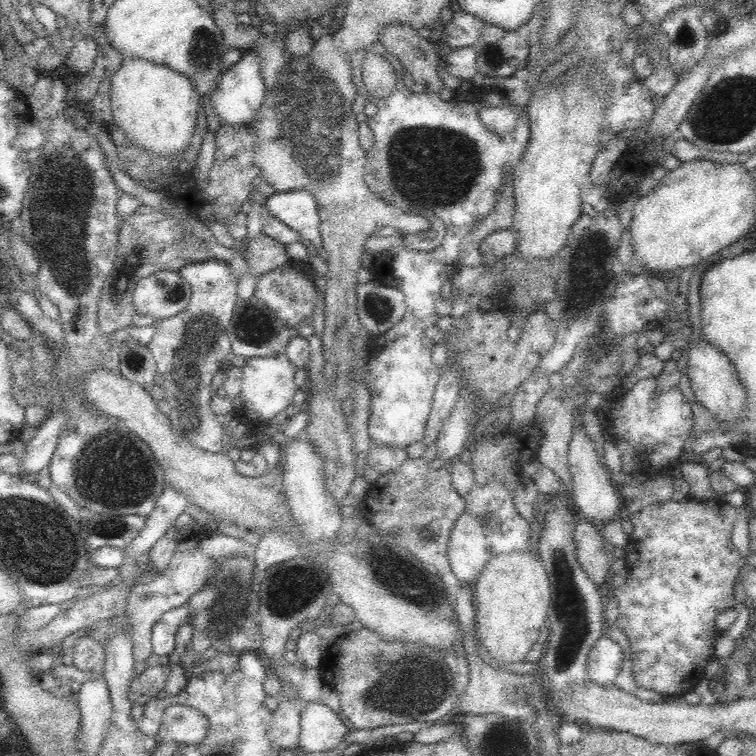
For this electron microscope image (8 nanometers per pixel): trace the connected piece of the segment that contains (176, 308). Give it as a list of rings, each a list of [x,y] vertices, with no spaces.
[[[160,270],[136,282],[133,305],[138,314],[162,320],[184,311],[191,299],[191,286],[179,271]]]

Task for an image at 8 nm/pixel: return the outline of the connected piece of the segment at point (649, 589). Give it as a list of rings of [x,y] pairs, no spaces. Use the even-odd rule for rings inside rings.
[[[686,496],[681,501],[669,499],[652,503],[629,515],[633,531],[628,536],[623,554],[628,576],[623,586],[612,589],[620,611],[616,626],[630,641],[631,674],[638,687],[664,697],[676,694],[682,698],[694,691],[705,676],[707,662],[714,657],[714,642],[723,633],[717,631],[715,620],[720,612],[738,603],[734,597],[734,585],[746,561],[732,545],[731,534],[736,519],[742,514],[749,516],[746,507],[745,504],[732,506],[722,498],[696,501]]]

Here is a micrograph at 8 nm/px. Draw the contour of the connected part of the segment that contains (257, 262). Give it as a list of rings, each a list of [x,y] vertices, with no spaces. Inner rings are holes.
[[[264,233],[246,240],[243,257],[248,263],[250,275],[260,278],[263,274],[282,266],[289,259],[284,244],[276,242],[271,236]]]

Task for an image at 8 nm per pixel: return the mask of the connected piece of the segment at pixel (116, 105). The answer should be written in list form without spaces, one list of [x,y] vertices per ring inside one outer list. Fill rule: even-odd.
[[[124,59],[120,69],[110,80],[111,108],[114,116],[111,124],[116,124],[125,131],[127,143],[134,144],[137,148],[155,156],[180,157],[180,154],[190,146],[198,124],[196,114],[198,114],[200,94],[194,90],[192,82],[184,74],[174,72],[167,66],[142,59]]]

